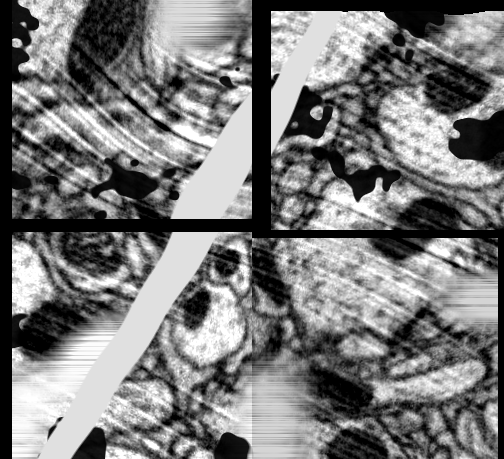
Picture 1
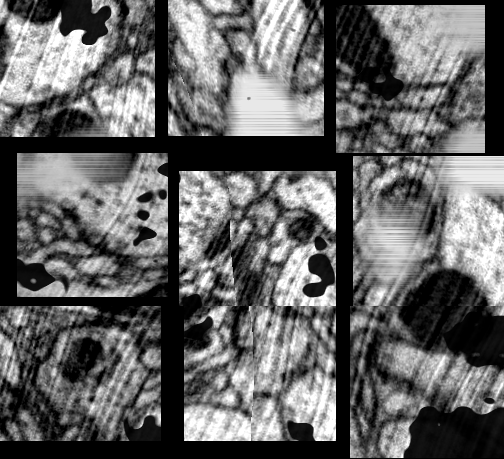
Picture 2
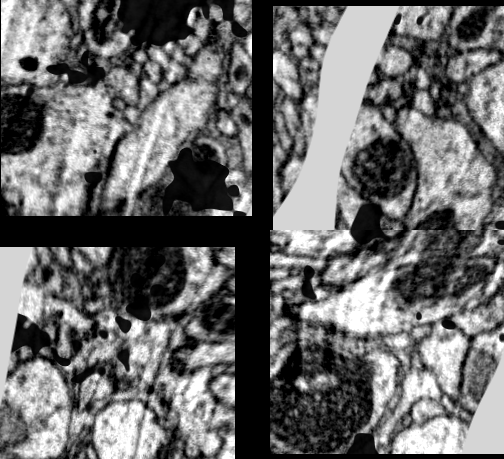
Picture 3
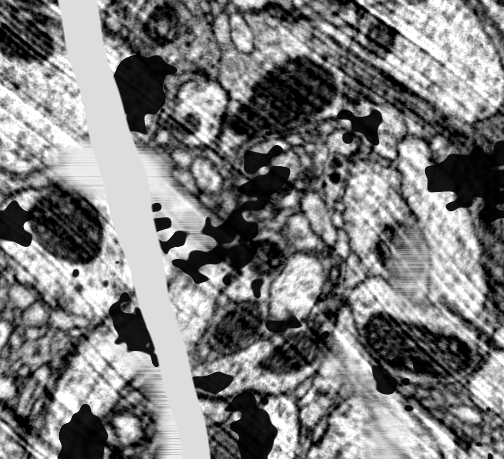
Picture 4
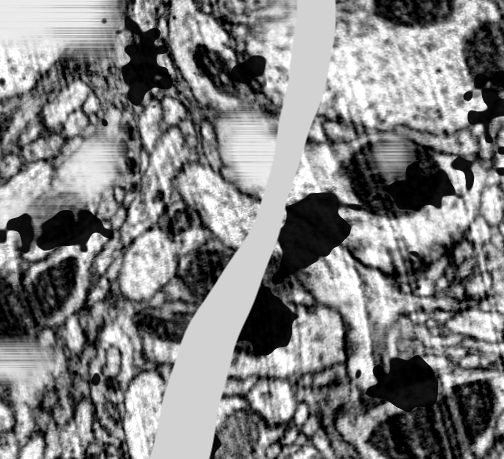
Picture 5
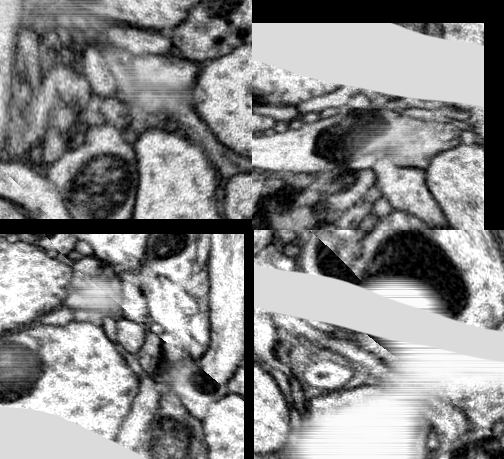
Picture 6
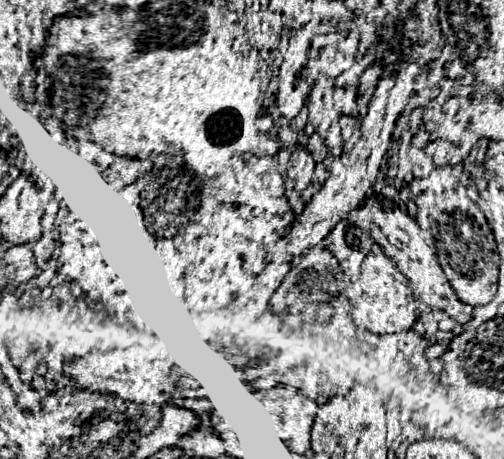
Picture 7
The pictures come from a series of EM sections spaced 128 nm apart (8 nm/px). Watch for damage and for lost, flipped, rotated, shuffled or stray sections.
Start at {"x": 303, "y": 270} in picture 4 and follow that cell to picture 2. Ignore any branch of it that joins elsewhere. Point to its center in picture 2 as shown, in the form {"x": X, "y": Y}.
{"x": 310, "y": 278}

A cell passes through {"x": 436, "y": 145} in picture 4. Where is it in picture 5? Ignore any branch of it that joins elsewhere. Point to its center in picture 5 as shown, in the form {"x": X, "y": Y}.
{"x": 49, "y": 147}

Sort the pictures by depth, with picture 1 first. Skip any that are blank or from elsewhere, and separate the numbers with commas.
1, 2, 6, 7, 3, 5, 4

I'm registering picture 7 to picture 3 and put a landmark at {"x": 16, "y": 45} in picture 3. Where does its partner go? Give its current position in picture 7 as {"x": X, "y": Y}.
{"x": 218, "y": 101}

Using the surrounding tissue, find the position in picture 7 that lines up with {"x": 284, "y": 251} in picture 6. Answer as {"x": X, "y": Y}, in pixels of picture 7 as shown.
{"x": 430, "y": 340}

